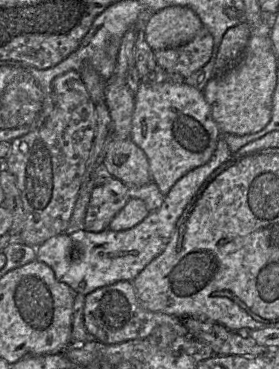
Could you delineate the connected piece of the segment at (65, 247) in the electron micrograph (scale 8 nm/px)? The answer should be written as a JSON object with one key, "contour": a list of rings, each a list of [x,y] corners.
{"contour":[[[220,136],[210,160],[204,165],[199,166],[182,176],[171,187],[167,195],[164,196],[160,207],[149,212],[149,214],[140,223],[130,229],[121,231],[111,231],[107,228],[98,233],[88,231],[83,232],[82,230],[79,230],[70,235],[65,232],[58,234],[36,247],[36,260],[48,265],[53,270],[58,281],[66,283],[72,290],[78,294],[82,294],[83,296],[91,293],[97,288],[107,286],[118,281],[132,282],[146,265],[164,251],[175,228],[176,222],[182,215],[188,203],[192,200],[204,181],[218,167],[224,164],[231,155],[232,153],[229,150],[227,143]]]}

